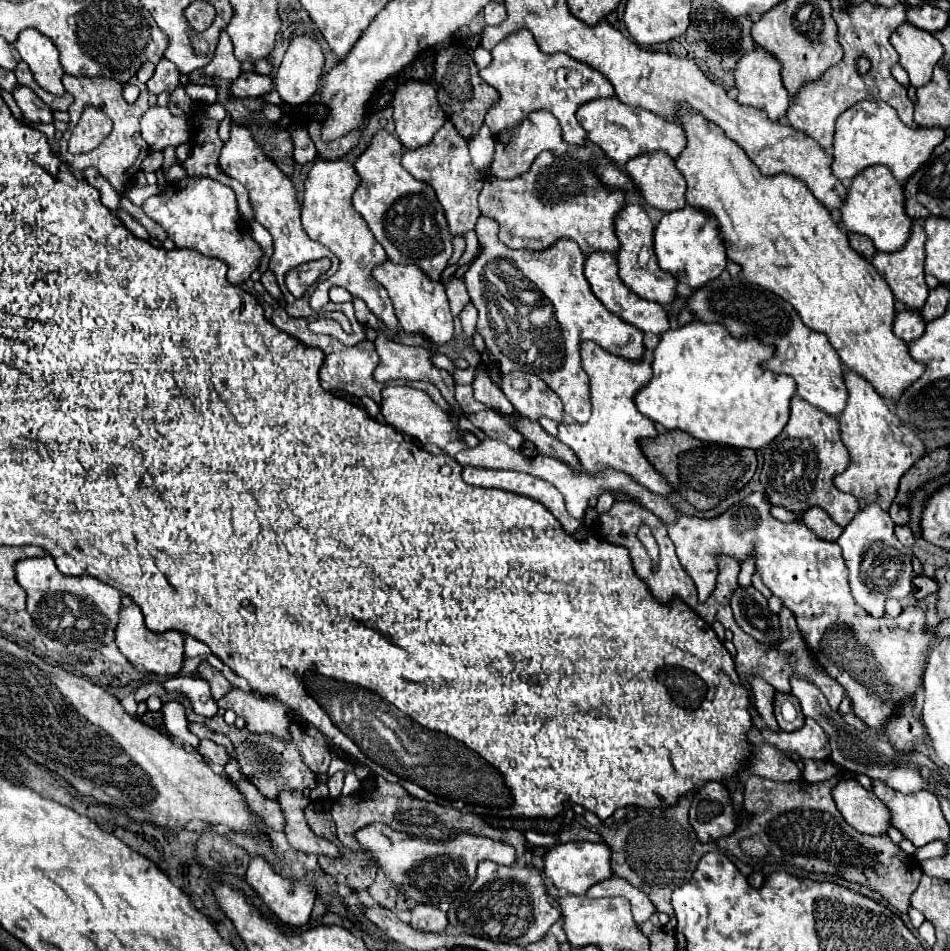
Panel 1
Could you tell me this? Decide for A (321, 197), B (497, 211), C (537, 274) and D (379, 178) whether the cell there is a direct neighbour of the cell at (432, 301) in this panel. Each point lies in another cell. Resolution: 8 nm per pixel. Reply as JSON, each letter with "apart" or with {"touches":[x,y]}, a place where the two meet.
{"A":{"touches":[386,292]},"B":"apart","C":"apart","D":{"touches":[414,264]}}

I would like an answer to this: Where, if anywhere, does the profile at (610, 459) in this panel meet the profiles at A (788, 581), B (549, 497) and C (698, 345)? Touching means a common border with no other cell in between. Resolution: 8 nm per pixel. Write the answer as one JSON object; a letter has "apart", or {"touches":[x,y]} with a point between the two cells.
{"A":{"touches":[627,475]},"B":"apart","C":{"touches":[637,392]}}

